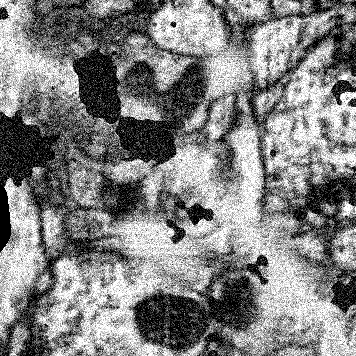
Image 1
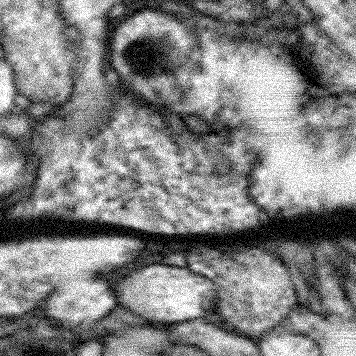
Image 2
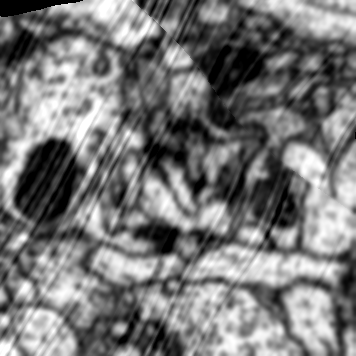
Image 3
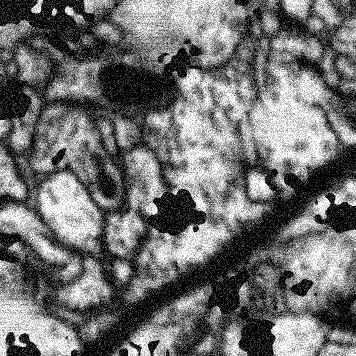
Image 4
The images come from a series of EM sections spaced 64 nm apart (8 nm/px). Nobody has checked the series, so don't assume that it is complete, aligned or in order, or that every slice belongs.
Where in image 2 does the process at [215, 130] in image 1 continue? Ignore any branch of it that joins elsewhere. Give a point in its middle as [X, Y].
[178, 260]

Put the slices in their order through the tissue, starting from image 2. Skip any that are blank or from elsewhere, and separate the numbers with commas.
2, 4, 3, 1

